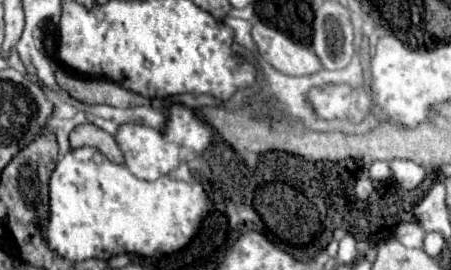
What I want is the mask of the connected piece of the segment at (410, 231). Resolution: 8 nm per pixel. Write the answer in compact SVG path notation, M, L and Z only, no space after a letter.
M403 222L395 230L395 238L407 248L421 248L423 236L425 236L423 228L419 228L419 224L415 224L415 222Z

